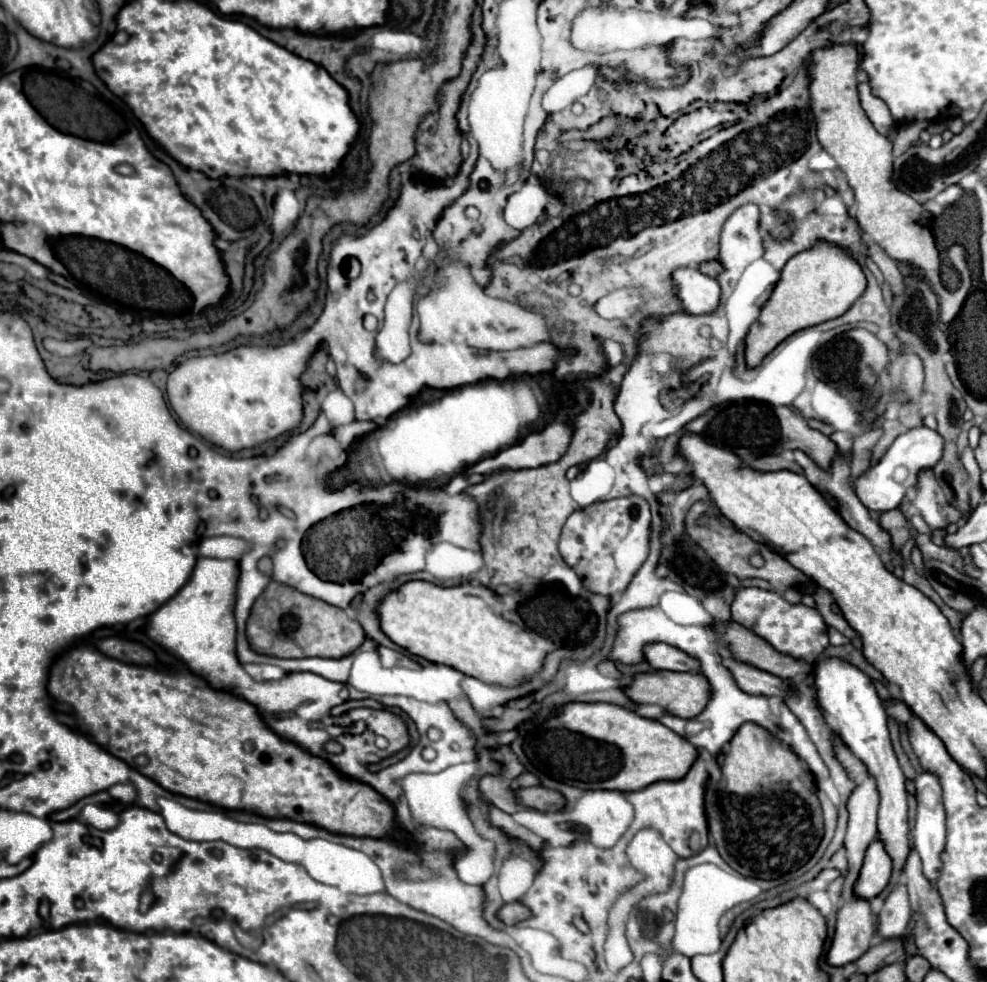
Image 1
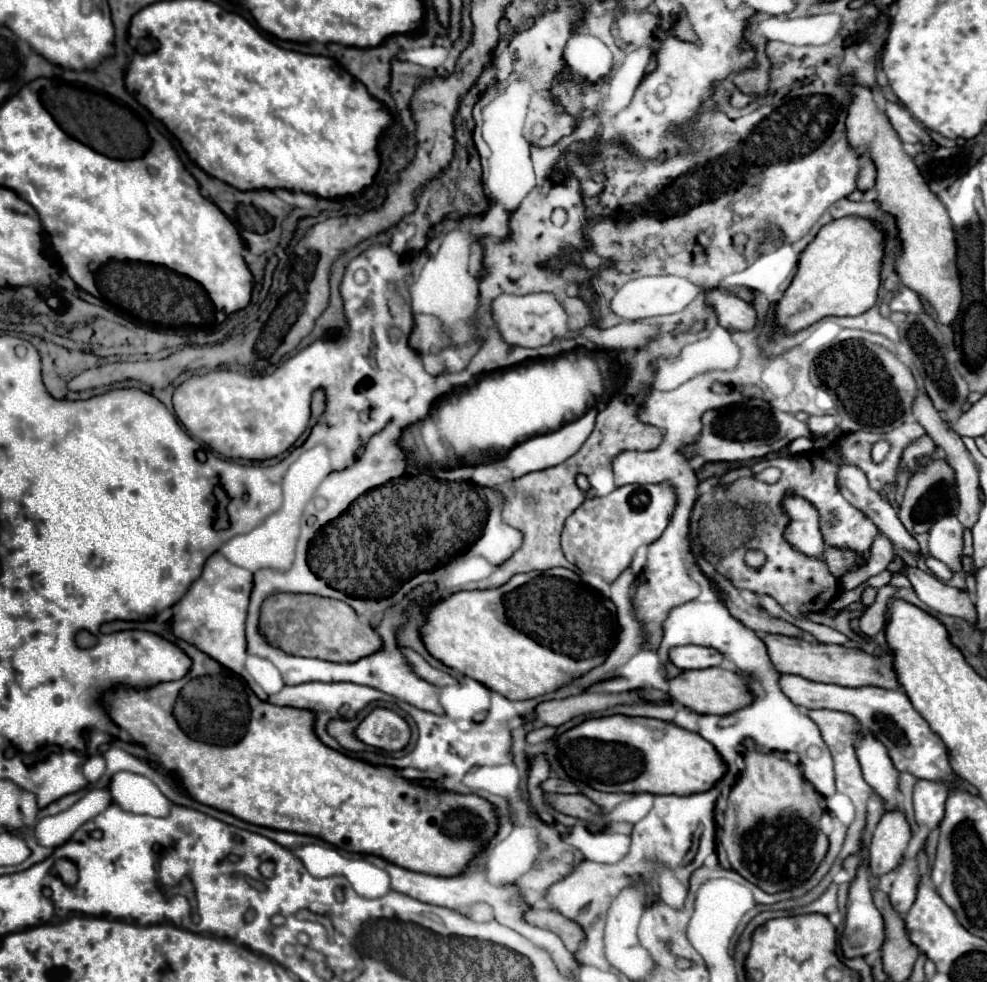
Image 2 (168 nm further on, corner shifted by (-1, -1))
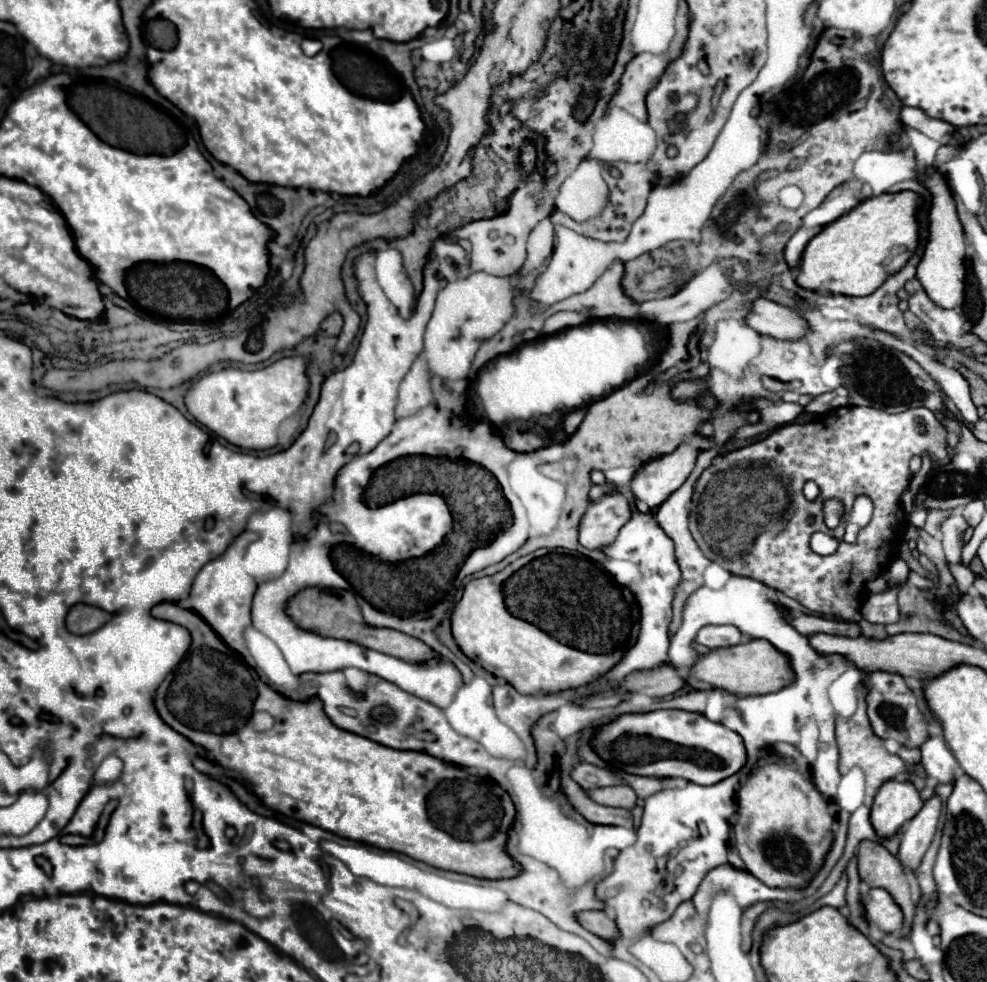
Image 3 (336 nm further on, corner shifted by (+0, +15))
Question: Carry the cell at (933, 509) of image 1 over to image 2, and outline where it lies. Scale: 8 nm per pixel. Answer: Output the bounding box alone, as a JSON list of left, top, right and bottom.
[929,516,963,572]

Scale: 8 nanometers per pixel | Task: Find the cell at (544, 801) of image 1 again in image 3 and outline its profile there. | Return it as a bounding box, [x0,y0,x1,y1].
[590,784,638,810]

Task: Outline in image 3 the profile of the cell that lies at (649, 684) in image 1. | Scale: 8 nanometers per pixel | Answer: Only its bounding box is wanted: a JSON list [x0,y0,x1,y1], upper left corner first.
[690,640,794,696]

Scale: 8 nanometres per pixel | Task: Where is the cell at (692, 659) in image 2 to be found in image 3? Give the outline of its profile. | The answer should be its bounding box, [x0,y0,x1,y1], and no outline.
[696,626,746,648]

